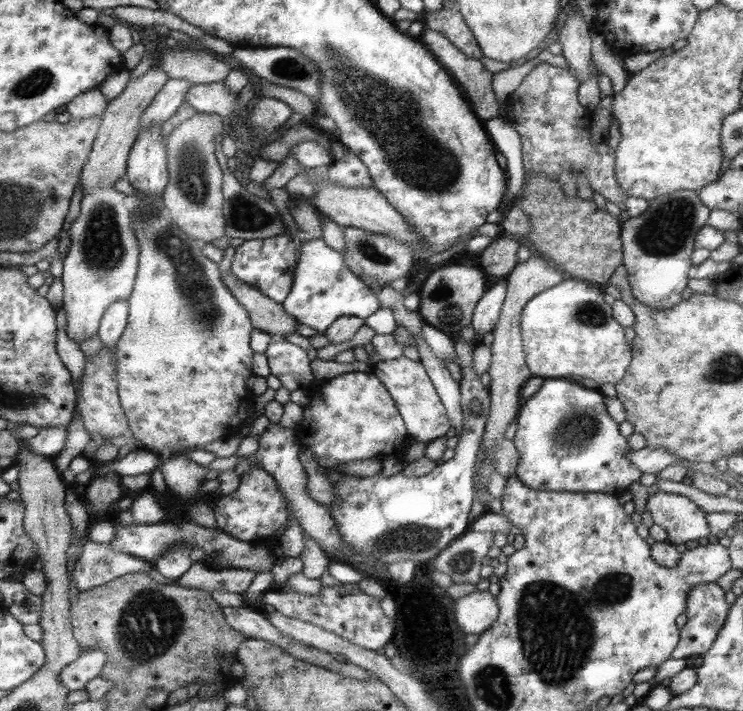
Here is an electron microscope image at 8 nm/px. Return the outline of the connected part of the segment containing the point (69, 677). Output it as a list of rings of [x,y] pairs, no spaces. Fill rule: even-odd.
[[[89,648],[60,672],[60,681],[71,691],[81,690],[102,671],[106,654]]]

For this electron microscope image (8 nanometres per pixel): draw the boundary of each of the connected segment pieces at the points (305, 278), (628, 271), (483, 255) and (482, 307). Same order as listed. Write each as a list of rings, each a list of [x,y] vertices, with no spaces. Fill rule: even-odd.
[[[309,238],[300,246],[290,292],[280,303],[298,324],[304,324],[319,333],[339,317],[356,316],[364,320],[380,307],[378,298],[369,286],[344,266],[340,251],[333,250],[321,239]]]
[[[677,190],[648,201],[648,207],[637,217],[630,217],[620,224],[620,239],[623,243],[622,266],[626,282],[635,300],[652,308],[673,308],[683,294],[687,270],[691,266],[691,250],[695,248],[695,239],[699,231],[707,224],[709,212],[701,201],[699,194],[693,190]]]
[[[497,236],[494,238],[487,248],[484,248],[479,254],[478,266],[489,276],[507,276],[511,269],[517,264],[515,252],[518,248],[518,240],[508,236]]]
[[[499,280],[489,290],[485,290],[480,300],[477,301],[472,318],[472,328],[477,341],[482,338],[483,334],[494,328],[504,301],[506,286],[505,280]]]

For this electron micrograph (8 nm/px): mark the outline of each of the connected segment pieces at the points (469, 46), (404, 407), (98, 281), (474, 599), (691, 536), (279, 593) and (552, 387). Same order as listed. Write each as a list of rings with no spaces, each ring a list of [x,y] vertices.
[[[439,9],[427,16],[424,28],[442,33],[465,56],[478,59],[483,55],[479,44],[469,30],[463,15],[454,9]]]
[[[401,356],[395,360],[377,362],[369,371],[388,389],[399,408],[400,417],[404,419],[404,426],[408,427],[408,433],[414,441],[429,443],[449,430],[446,410],[420,362]]]
[[[102,187],[83,194],[79,215],[67,230],[70,245],[63,257],[60,277],[62,309],[65,334],[78,345],[96,336],[101,317],[110,304],[126,301],[132,294],[140,247],[133,235],[131,216],[129,199],[113,187]]]
[[[475,591],[453,602],[453,614],[461,632],[479,636],[497,619],[498,607],[489,592]]]
[[[657,491],[648,496],[645,507],[654,524],[665,530],[666,542],[670,544],[699,540],[709,534],[706,512],[686,496]]]
[[[339,584],[339,586],[323,586],[317,596],[305,596],[297,592],[284,591],[277,589],[275,591],[267,590],[261,596],[261,603],[269,606],[274,611],[279,612],[286,618],[293,618],[306,624],[323,628],[341,640],[347,640],[359,648],[369,651],[377,651],[377,648],[385,646],[391,640],[393,632],[393,620],[385,618],[385,614],[379,608],[377,598],[372,598],[363,594],[358,584]]]
[[[559,378],[545,380],[539,390],[525,400],[515,422],[517,428],[512,443],[519,455],[516,477],[533,490],[619,495],[627,492],[626,488],[641,476],[641,471],[627,459],[631,447],[620,433],[618,423],[608,414],[604,398],[593,389],[583,388],[582,384],[571,384]]]

